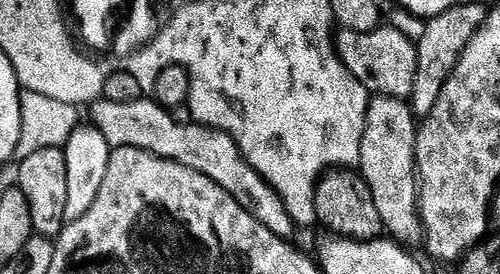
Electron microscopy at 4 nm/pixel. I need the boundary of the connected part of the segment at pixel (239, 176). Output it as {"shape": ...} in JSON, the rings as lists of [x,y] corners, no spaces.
{"shape":[[[100,97],[91,104],[90,111],[91,126],[96,127],[98,133],[108,142],[109,148],[133,147],[157,155],[160,159],[186,165],[186,169],[202,173],[229,195],[239,199],[245,209],[276,236],[288,237],[292,227],[294,228],[294,220],[288,214],[284,200],[245,162],[236,143],[224,132],[202,127],[195,121],[179,123],[178,120],[172,119],[176,117],[165,111],[151,97],[141,97],[129,103],[115,103]]]}

